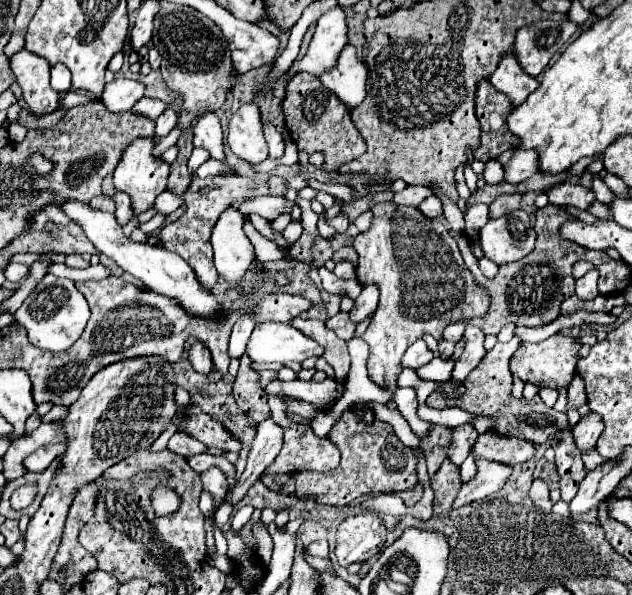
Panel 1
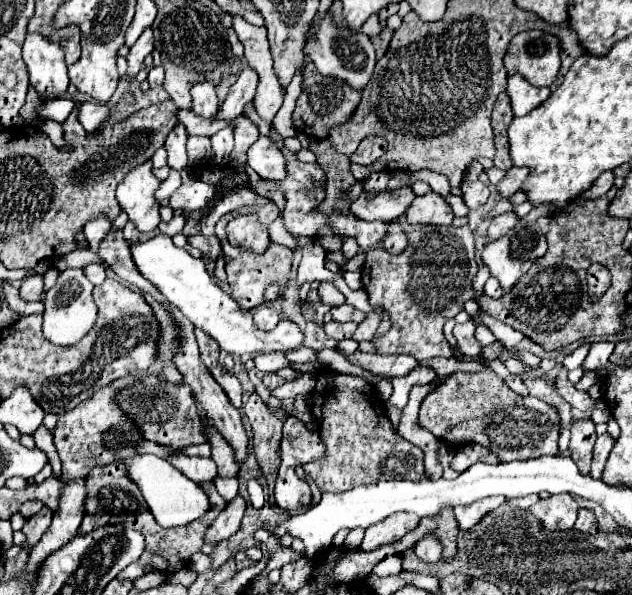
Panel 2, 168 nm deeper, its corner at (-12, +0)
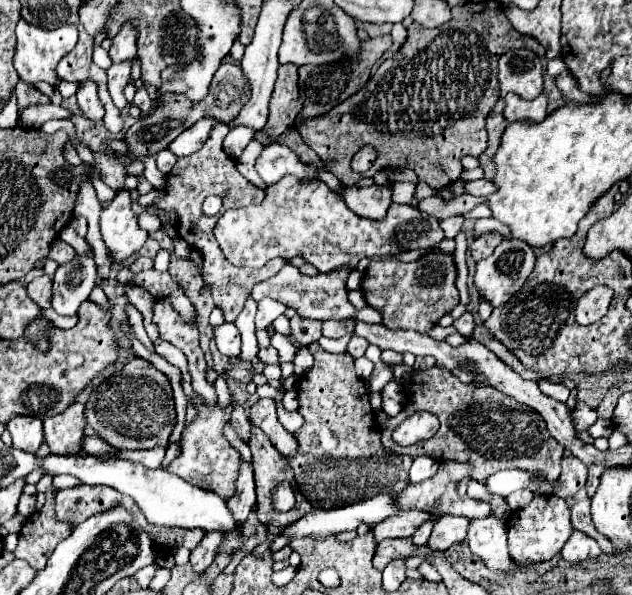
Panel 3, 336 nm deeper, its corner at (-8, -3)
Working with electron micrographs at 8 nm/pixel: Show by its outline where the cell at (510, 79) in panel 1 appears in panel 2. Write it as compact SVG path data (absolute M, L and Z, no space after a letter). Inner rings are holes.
M512 75L512 77L508 77L506 93L510 95L514 115L520 117L520 115L530 113L538 105L542 105L550 97L550 87L532 87L520 75Z

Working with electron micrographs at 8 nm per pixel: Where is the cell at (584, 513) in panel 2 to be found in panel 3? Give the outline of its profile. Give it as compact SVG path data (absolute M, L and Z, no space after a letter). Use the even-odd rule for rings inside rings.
M572 530L568 542L562 548L562 558L568 562L580 562L580 560L594 558L600 554L602 554L602 550L600 550L598 542L580 530Z

